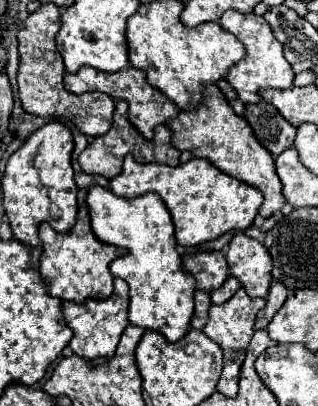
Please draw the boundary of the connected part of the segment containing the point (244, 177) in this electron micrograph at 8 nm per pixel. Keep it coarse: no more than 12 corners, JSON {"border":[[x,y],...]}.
{"border":[[217,85],[167,125],[175,149],[287,203],[273,155]]}

